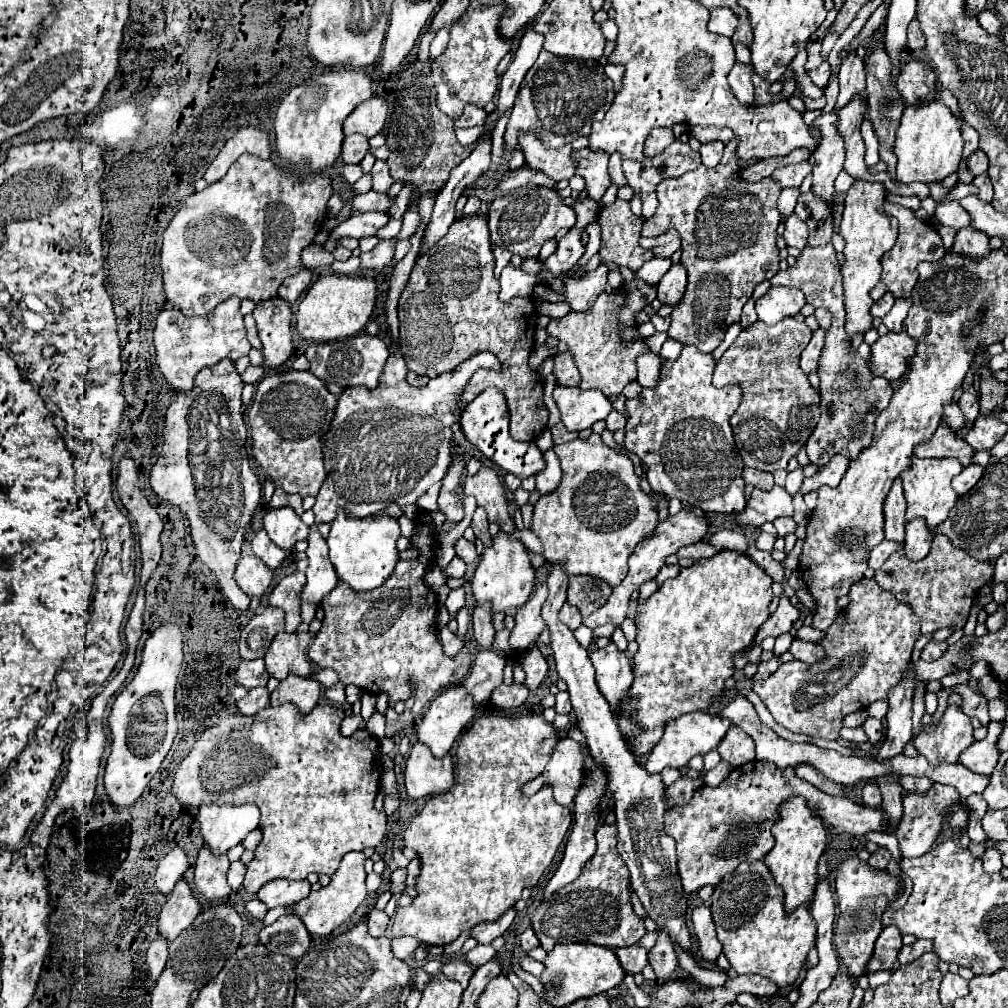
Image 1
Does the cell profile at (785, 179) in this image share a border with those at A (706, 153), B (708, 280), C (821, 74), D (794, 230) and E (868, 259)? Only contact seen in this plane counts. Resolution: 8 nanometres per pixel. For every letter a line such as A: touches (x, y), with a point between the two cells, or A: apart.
A: apart
B: touches (776, 181)
C: apart
D: apart
E: apart

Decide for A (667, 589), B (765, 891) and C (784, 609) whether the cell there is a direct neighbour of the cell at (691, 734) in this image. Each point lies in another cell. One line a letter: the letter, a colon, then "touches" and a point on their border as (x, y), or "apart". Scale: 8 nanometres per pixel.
A: touches (664, 728)
B: apart
C: apart

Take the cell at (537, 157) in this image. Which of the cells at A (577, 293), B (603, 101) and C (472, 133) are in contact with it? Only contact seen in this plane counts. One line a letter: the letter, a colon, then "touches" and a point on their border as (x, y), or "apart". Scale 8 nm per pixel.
A: apart
B: touches (540, 141)
C: apart

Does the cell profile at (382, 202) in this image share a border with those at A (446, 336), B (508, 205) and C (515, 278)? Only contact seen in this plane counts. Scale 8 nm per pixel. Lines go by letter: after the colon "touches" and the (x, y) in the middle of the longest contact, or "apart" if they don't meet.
A: apart
B: apart
C: apart

